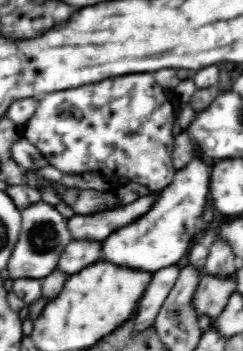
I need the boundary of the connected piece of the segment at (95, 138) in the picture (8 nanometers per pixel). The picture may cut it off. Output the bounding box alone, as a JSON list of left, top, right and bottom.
[19,74,177,192]

